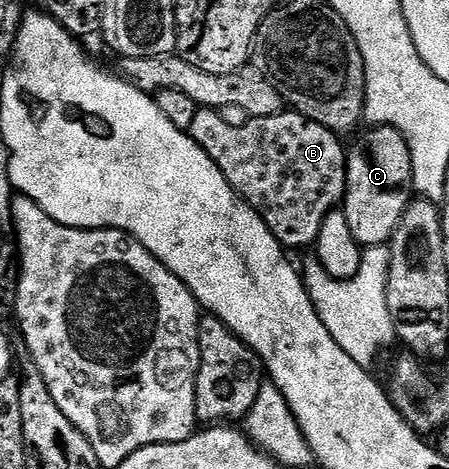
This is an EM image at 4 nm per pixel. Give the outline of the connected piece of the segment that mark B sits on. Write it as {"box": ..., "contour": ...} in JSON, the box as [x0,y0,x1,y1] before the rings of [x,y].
{"box":[190,108,348,250],"contour":[[[200,108],[194,114],[194,122],[190,129],[190,135],[195,144],[202,146],[202,150],[212,159],[214,166],[218,166],[218,170],[222,170],[226,182],[230,182],[232,189],[259,214],[262,222],[266,222],[266,226],[270,226],[270,234],[274,234],[274,238],[278,238],[278,242],[286,250],[292,250],[292,248],[311,249],[322,230],[322,222],[332,212],[337,211],[341,207],[344,192],[346,191],[346,166],[348,165],[345,145],[340,145],[341,137],[337,133],[326,130],[326,126],[322,126],[318,122],[306,118],[301,112],[285,110],[276,116],[253,116],[242,126],[230,126],[230,122],[226,122],[220,117],[217,109]]]}

